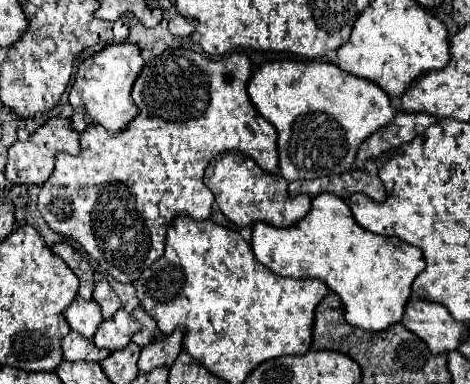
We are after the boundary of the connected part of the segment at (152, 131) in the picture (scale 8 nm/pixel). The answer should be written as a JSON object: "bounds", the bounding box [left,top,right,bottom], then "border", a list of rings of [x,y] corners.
{"bounds":[38,49,278,283],"border":[[[186,49],[186,53],[174,53],[174,51],[164,51],[162,55],[150,59],[144,63],[140,75],[136,77],[136,83],[132,87],[132,101],[136,103],[136,107],[140,109],[140,113],[128,123],[126,129],[118,131],[118,133],[108,133],[104,127],[98,127],[98,125],[88,125],[88,129],[82,133],[82,151],[78,155],[68,155],[68,153],[58,153],[54,157],[54,171],[50,175],[50,179],[42,185],[40,189],[40,195],[38,195],[38,211],[42,213],[44,221],[50,225],[52,231],[60,233],[62,237],[68,237],[68,239],[74,239],[76,245],[80,245],[94,261],[98,261],[100,267],[106,269],[106,273],[110,277],[114,277],[116,281],[120,283],[132,283],[136,281],[144,269],[148,269],[162,253],[164,253],[164,235],[166,235],[166,229],[170,225],[170,221],[174,219],[174,215],[178,213],[184,213],[192,219],[208,219],[210,213],[212,213],[212,191],[204,185],[202,177],[204,177],[204,169],[206,165],[210,163],[212,157],[218,157],[222,151],[240,151],[248,157],[252,157],[260,167],[264,167],[264,171],[272,171],[272,173],[278,173],[278,151],[276,151],[276,129],[270,121],[266,121],[258,111],[256,107],[252,105],[248,93],[246,93],[246,83],[250,79],[250,59],[244,55],[244,53],[230,53],[226,59],[222,61],[210,61],[190,49]]]}

